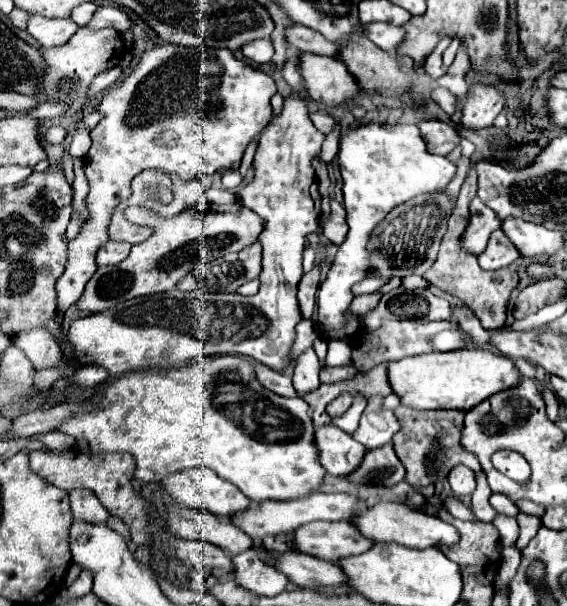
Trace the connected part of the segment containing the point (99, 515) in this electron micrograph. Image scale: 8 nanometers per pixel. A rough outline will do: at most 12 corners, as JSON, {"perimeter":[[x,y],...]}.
{"perimeter":[[72,490],[70,508],[76,520],[100,524],[108,510],[92,490]]}

